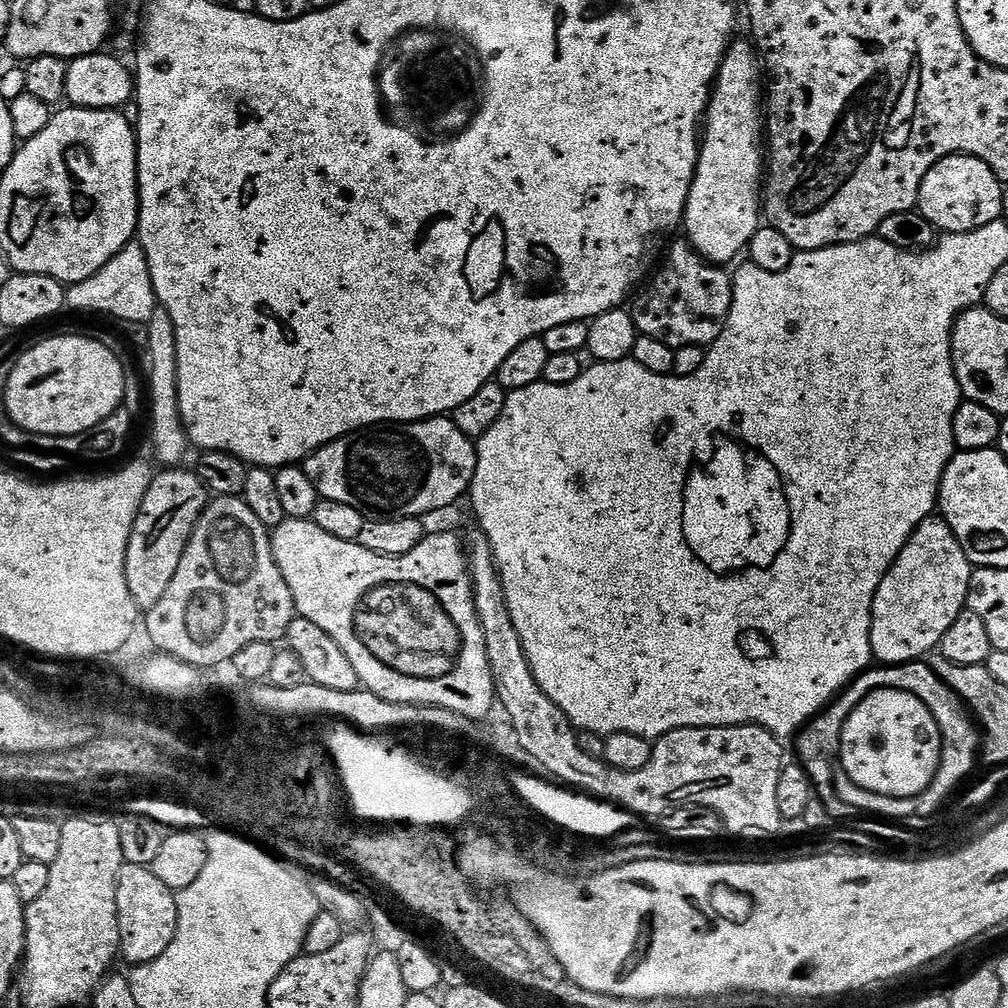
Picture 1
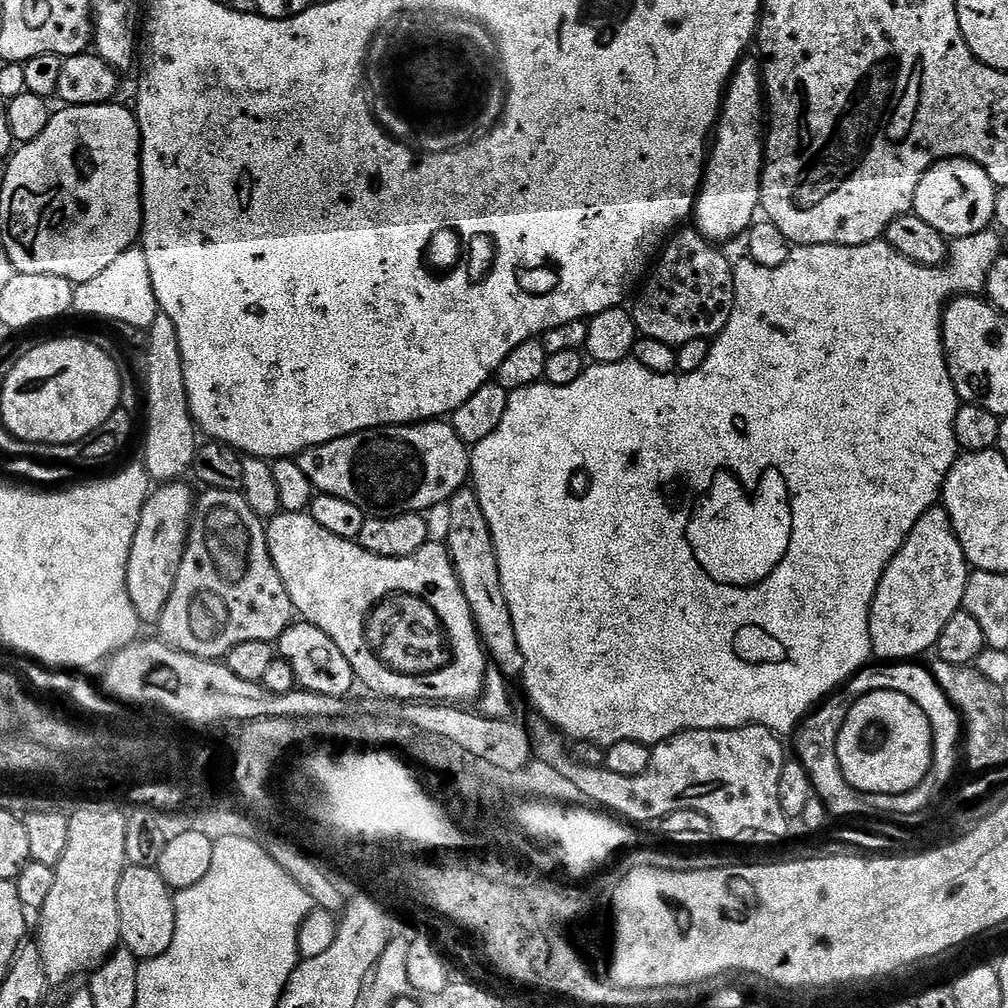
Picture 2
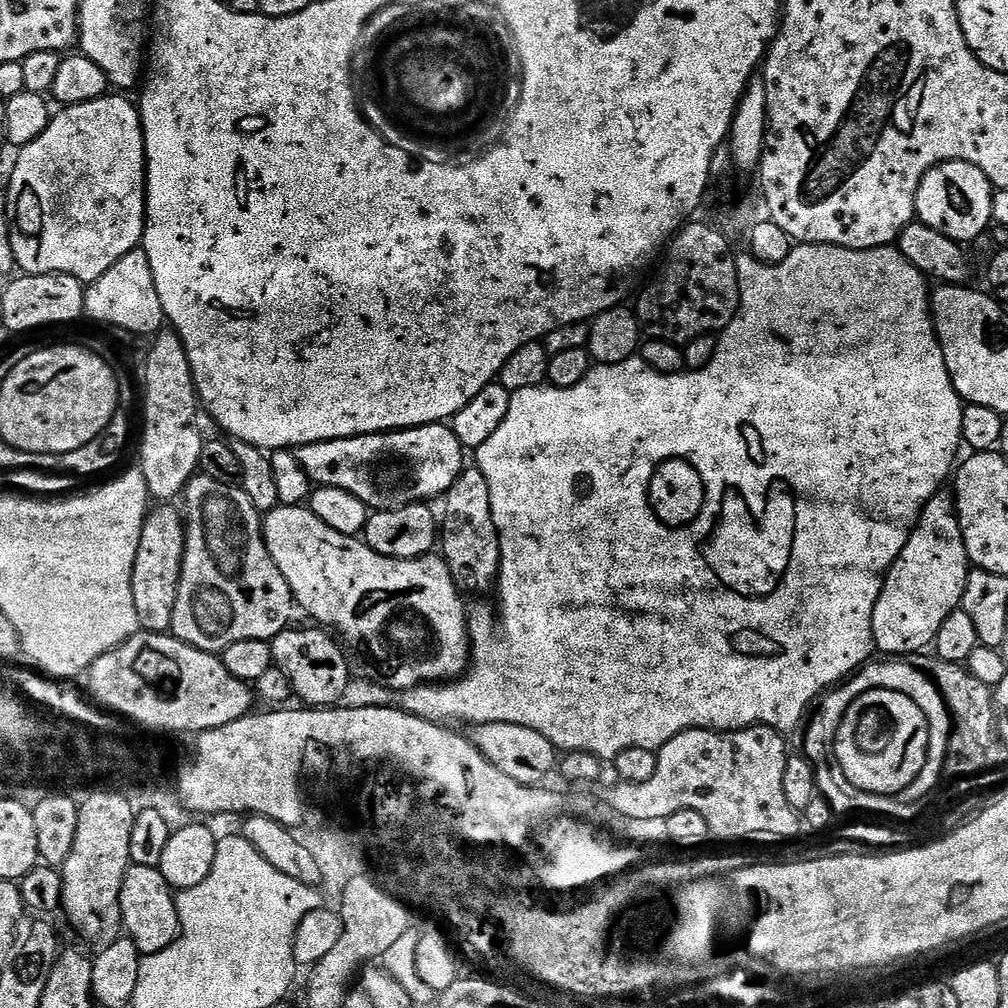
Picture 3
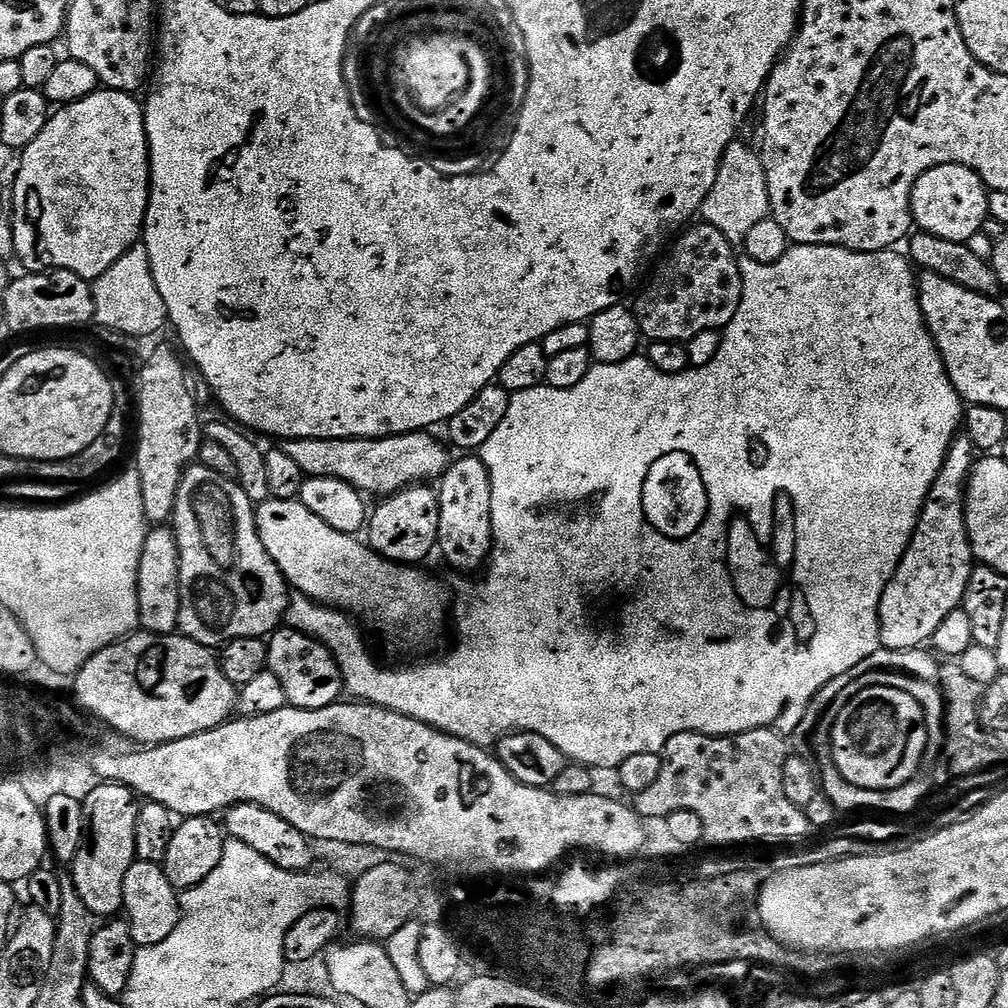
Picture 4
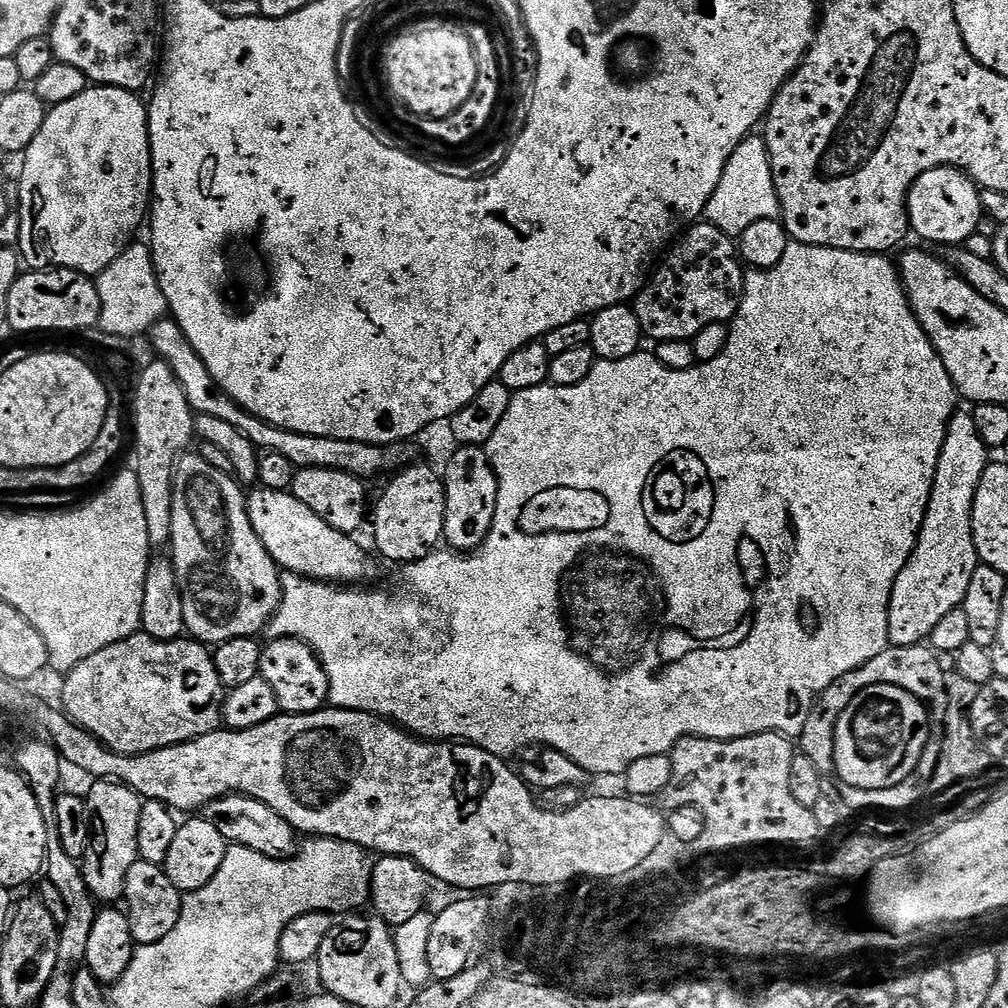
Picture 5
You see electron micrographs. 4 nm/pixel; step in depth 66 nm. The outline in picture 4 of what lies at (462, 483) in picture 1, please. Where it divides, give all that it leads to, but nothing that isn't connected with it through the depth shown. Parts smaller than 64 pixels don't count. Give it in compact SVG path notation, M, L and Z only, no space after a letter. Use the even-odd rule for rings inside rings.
M427 431L386 436L383 440L286 440L282 447L296 465L302 466L305 477L338 478L375 498L393 496L413 484L439 481L450 463L447 450Z

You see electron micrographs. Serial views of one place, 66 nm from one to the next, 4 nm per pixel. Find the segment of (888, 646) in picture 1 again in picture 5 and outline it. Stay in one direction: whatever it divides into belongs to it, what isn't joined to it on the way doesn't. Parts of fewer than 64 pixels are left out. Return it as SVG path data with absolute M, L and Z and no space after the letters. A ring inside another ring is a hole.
M957 410L952 413L946 426L946 438L942 442L942 454L938 458L938 470L934 474L934 486L930 490L930 502L916 539L914 550L898 578L894 582L894 590L890 594L888 607L888 643L898 647L914 647L923 645L938 626L938 621L950 610L961 607L966 598L966 590L970 586L970 578L978 566L974 534L972 533L972 507L974 494L978 490L978 482L982 482L982 474L990 463L990 449L978 438L978 428L974 426L971 411Z

